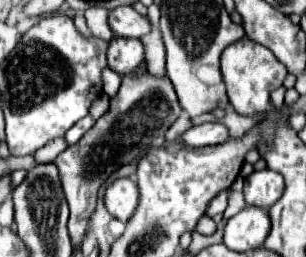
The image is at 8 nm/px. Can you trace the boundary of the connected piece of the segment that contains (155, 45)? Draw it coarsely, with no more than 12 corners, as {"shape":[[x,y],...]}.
{"shape":[[156,26],[142,38],[148,70],[164,76],[164,44]]}

